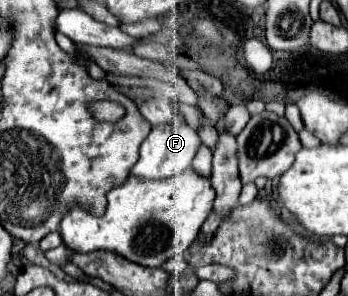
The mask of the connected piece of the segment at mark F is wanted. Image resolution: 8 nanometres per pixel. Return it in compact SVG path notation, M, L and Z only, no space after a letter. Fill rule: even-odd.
M174 121L164 125L154 125L150 135L140 145L140 159L132 167L132 173L144 179L164 179L168 175L176 175L178 171L184 171L190 167L198 147L200 147L198 133L188 125L188 121Z

